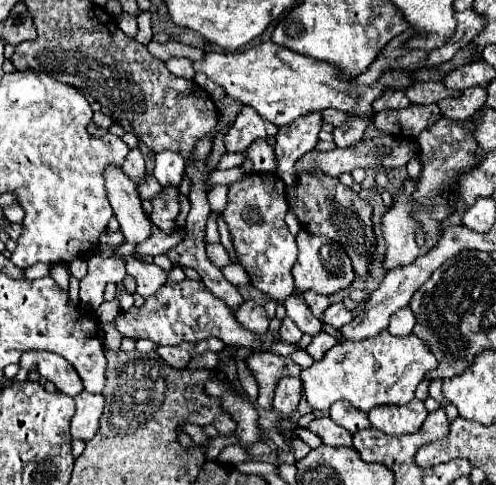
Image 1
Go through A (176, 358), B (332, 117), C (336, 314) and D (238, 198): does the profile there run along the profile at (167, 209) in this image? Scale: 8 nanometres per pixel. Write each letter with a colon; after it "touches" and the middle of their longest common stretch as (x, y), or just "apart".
A: apart
B: apart
C: apart
D: apart

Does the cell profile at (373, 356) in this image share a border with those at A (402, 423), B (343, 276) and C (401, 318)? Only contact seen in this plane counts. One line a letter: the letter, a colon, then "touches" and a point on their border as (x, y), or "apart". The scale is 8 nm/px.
A: touches (391, 404)
B: apart
C: touches (398, 334)

